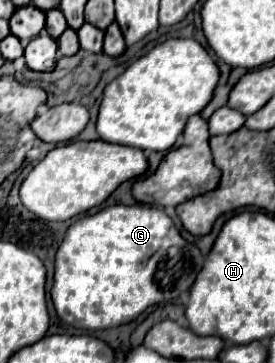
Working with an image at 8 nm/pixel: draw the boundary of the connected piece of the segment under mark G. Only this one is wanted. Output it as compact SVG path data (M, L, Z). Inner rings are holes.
M111 205L95 215L85 215L75 221L55 255L55 275L51 299L57 315L79 329L107 329L135 319L141 311L155 303L187 301L187 293L195 275L203 265L203 255L195 245L189 245L165 215L165 211L147 205Z

